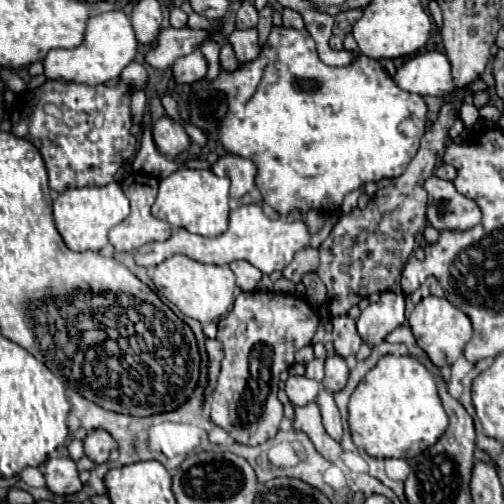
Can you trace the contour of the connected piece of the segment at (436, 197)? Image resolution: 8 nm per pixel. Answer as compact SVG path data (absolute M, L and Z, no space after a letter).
M432 175L424 189L428 193L428 221L438 231L468 231L482 219L478 205L460 195L452 181L438 179Z

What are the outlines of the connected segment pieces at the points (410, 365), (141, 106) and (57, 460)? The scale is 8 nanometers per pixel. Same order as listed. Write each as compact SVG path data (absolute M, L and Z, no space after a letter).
M384 355L354 389L348 411L354 445L374 459L412 459L432 447L448 429L434 375L410 355Z
M137 91L132 95L131 99L131 112L132 121L134 124L142 122L143 115L147 109L147 99L144 91Z
M50 457L46 461L44 477L46 477L46 487L58 497L74 495L82 489L76 463L70 457Z

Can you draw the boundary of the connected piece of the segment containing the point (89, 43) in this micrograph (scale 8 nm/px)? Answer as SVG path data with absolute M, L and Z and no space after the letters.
M108 11L88 21L82 45L74 49L52 49L44 59L44 75L46 79L54 81L74 81L92 87L102 85L116 79L120 71L134 59L136 45L136 35L128 15L124 11Z

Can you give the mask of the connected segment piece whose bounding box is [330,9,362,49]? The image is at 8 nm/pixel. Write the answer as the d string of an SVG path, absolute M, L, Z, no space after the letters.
M354 9L354 11L342 11L334 17L336 23L334 23L334 31L332 31L332 37L330 37L330 47L332 49L342 49L344 37L352 31L352 25L360 19L360 15L362 15L362 11Z

